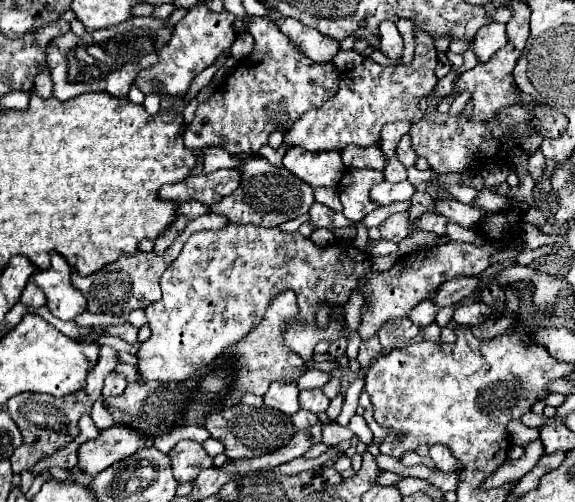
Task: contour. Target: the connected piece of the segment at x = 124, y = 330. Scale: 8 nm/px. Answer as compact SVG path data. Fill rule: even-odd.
M120 324L120 326L108 326L108 328L94 328L96 332L100 332L100 330L106 330L106 332L110 332L110 334L114 334L114 336L120 336L122 340L126 340L130 346L134 346L136 342L138 342L138 328L136 326L132 326L132 324Z

